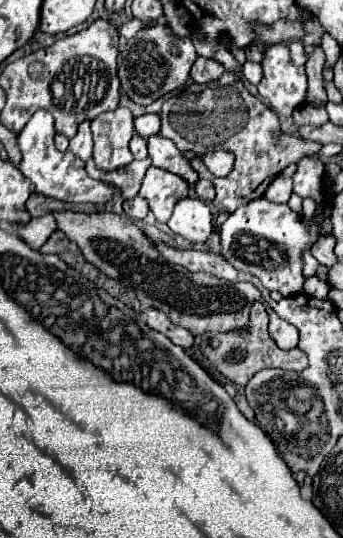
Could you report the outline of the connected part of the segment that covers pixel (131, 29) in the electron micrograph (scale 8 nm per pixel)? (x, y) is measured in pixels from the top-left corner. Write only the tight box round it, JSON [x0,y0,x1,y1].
[117,18,147,40]

